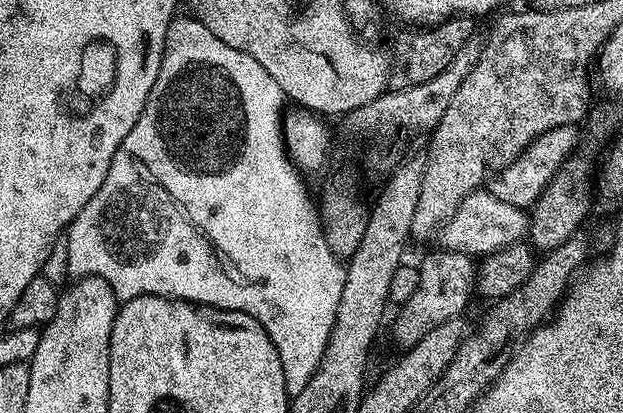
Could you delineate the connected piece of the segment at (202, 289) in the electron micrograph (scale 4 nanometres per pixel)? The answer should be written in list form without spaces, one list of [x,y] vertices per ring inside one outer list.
[[[176,16],[168,24],[164,56],[160,60],[156,84],[152,84],[152,92],[148,92],[148,100],[140,112],[140,120],[136,120],[132,132],[124,136],[124,144],[116,148],[116,156],[112,156],[108,176],[104,176],[100,192],[96,192],[96,196],[92,196],[92,200],[84,204],[84,208],[70,221],[65,231],[66,270],[74,280],[103,278],[112,288],[119,303],[141,294],[151,294],[251,314],[264,328],[264,332],[268,332],[272,344],[276,344],[286,377],[286,392],[293,396],[304,392],[304,384],[308,384],[308,380],[312,380],[312,376],[318,371],[328,338],[332,336],[332,328],[336,324],[336,308],[340,308],[340,292],[344,292],[346,267],[343,259],[335,255],[326,243],[323,223],[317,216],[315,204],[313,206],[310,203],[310,194],[302,183],[303,175],[291,162],[290,155],[286,152],[286,143],[282,141],[284,95],[280,84],[276,84],[276,80],[264,70],[263,65],[252,60],[248,52],[228,48],[228,44],[224,44],[220,36],[212,36],[212,32],[208,32],[208,28],[204,28],[204,24],[197,18],[185,17]]]

